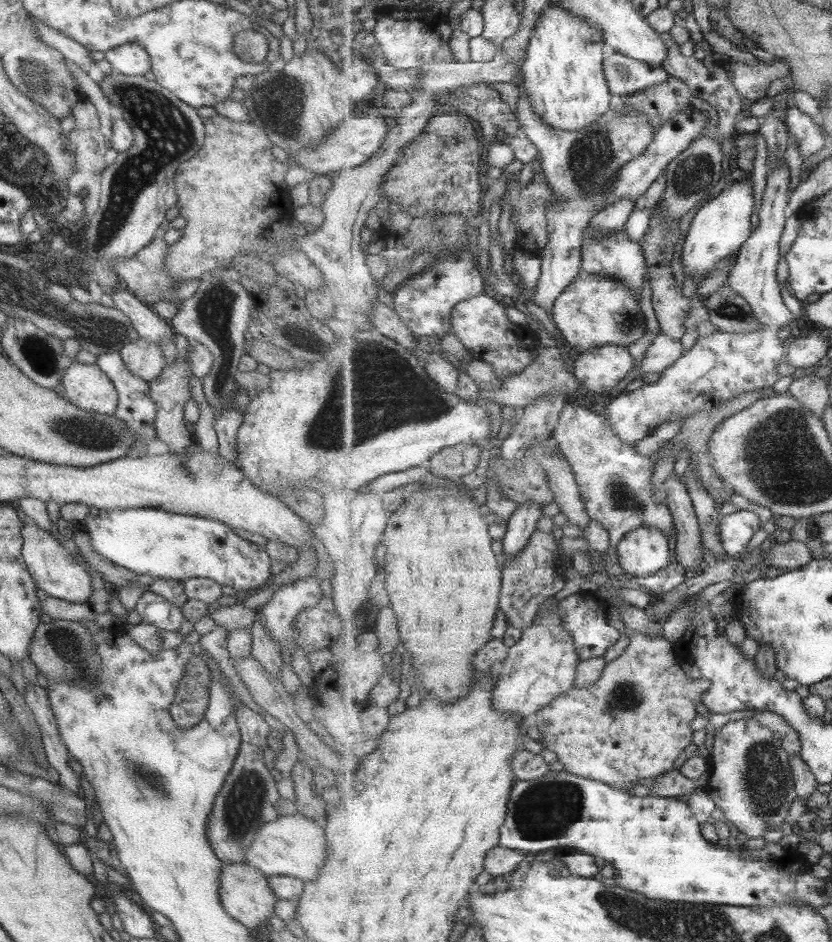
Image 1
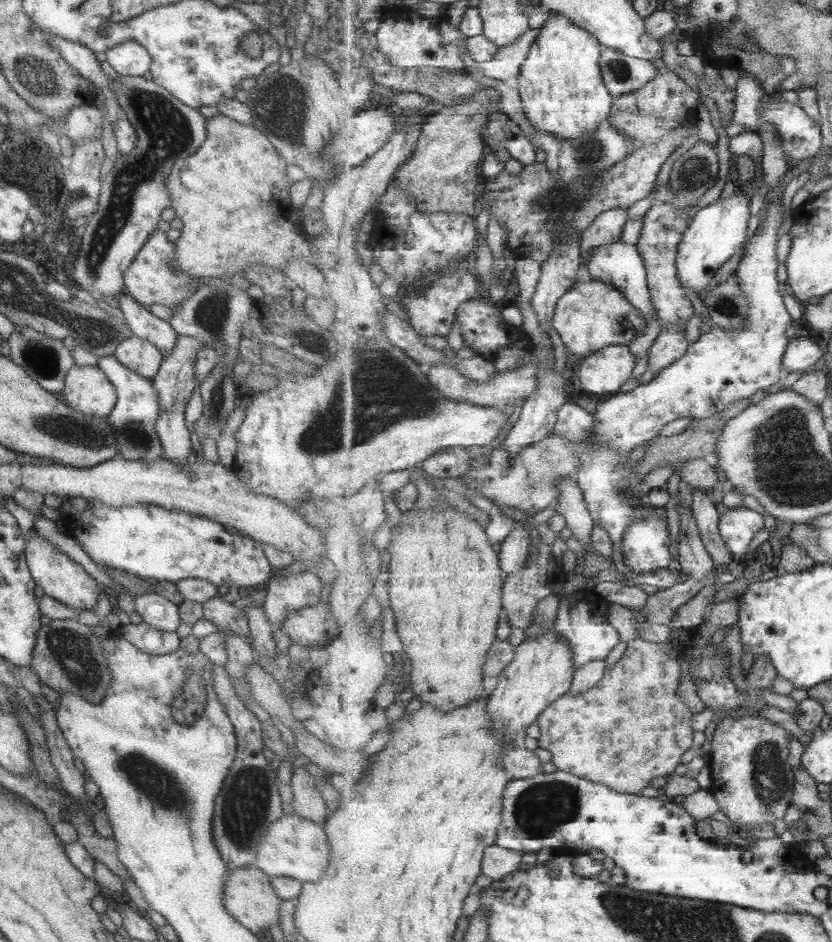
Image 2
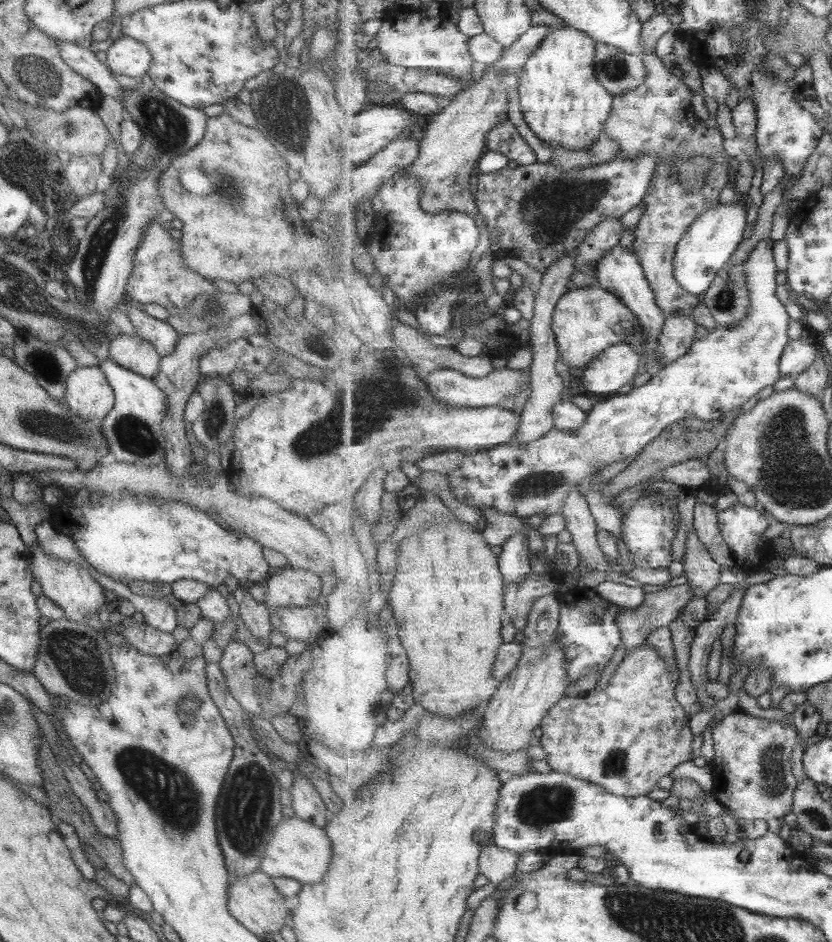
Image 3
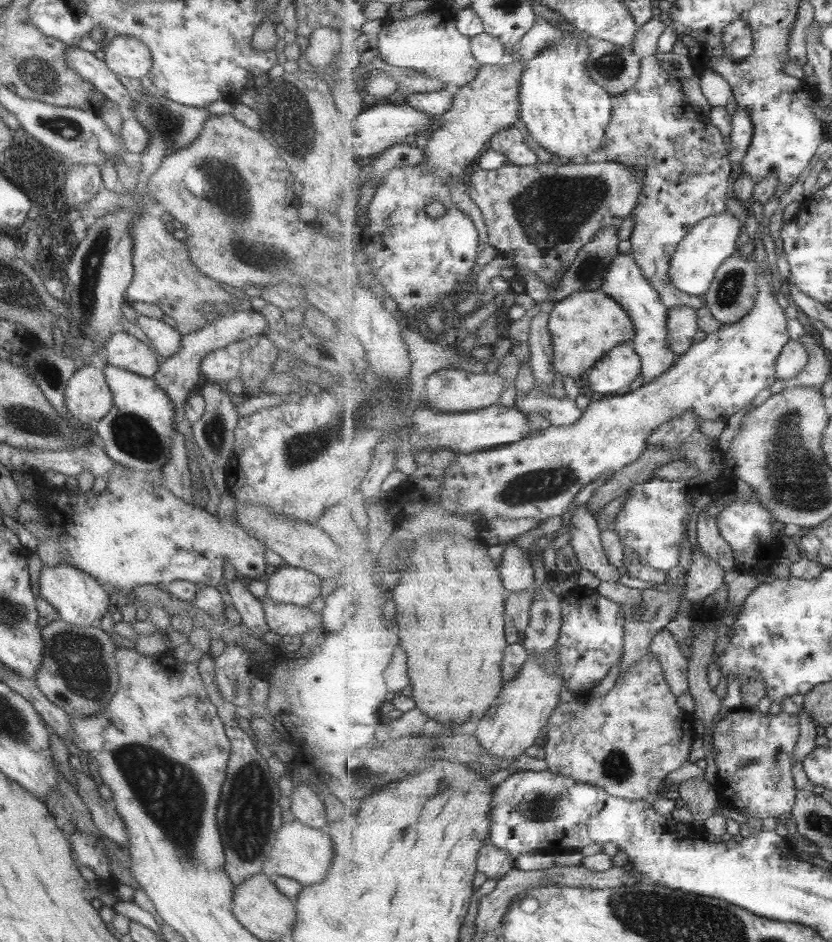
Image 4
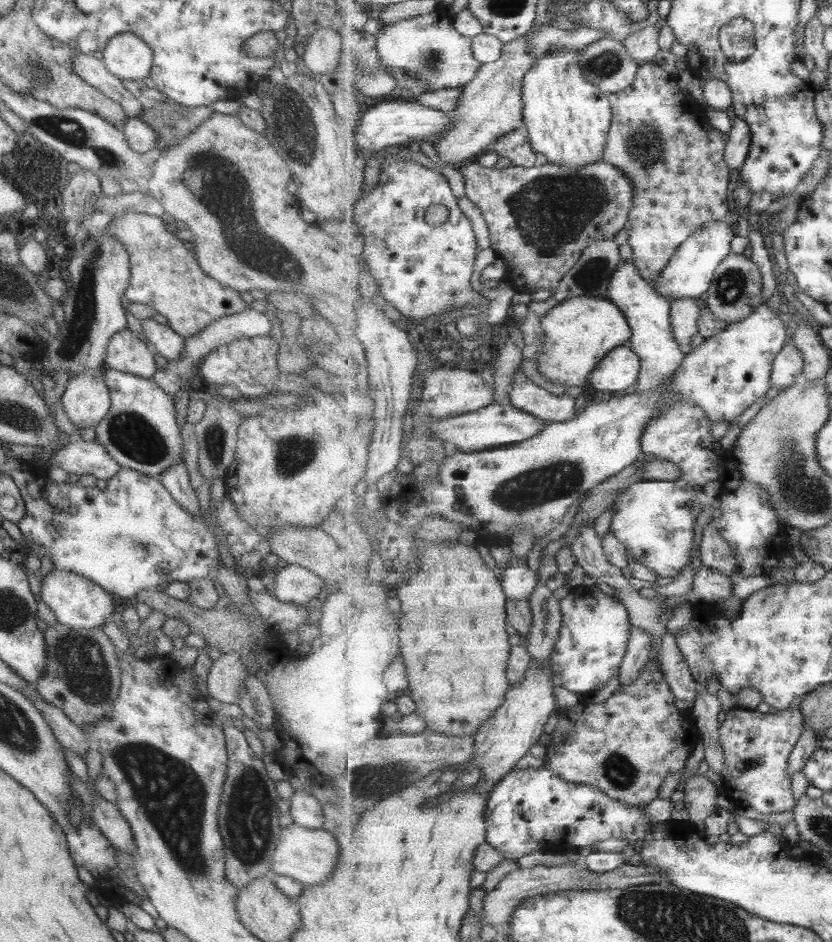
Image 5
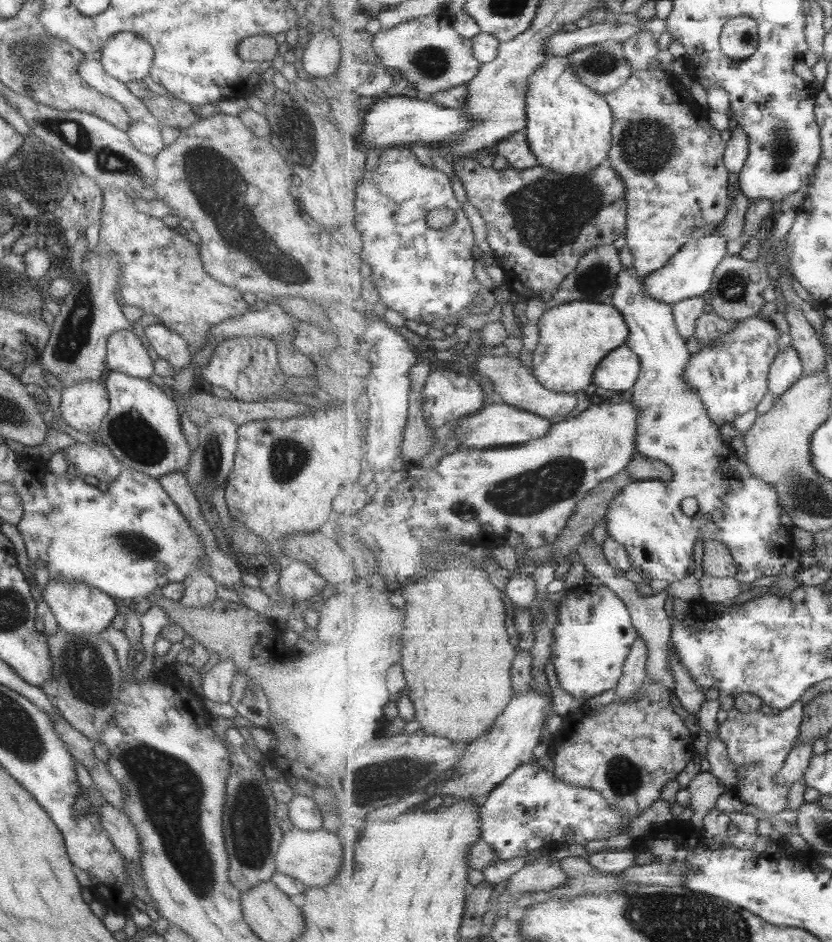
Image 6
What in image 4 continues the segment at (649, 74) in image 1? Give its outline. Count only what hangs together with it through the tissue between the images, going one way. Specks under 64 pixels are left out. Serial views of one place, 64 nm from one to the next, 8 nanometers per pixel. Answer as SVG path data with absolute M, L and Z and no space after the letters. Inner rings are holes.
M593 38L587 68L591 78L612 95L623 94L638 83L642 74L642 58L633 49Z

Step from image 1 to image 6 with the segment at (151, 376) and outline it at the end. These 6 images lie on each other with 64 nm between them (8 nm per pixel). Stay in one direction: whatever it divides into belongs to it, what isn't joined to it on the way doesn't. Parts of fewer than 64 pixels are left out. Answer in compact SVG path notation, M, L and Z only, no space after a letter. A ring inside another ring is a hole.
M117 330L107 340L105 368L137 379L149 379L154 374L151 351L130 330Z

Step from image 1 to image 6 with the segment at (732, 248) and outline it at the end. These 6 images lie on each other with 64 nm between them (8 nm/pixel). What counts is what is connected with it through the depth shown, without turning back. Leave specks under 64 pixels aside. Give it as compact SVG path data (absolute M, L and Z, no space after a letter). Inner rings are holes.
M719 228L711 231L709 235L689 241L667 263L667 266L642 279L645 283L646 293L651 298L671 306L686 299L709 295L717 267L728 255L727 252L729 252L727 250L727 239L723 237Z

